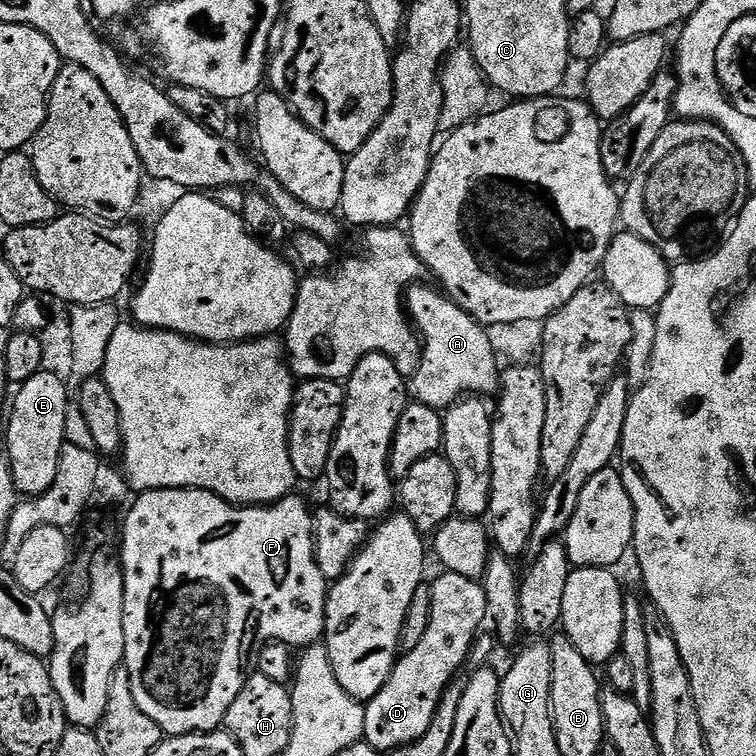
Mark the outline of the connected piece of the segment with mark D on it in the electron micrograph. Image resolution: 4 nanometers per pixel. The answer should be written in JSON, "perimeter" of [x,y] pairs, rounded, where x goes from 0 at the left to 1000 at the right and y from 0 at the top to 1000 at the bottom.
{"perimeter":[[[583,755],[581,761],[569,772],[569,828],[563,828],[558,849],[525,872],[511,907],[481,931],[480,983],[499,989],[504,997],[517,997],[522,989],[553,981],[553,976],[569,966],[569,955],[574,955],[587,915],[610,893],[608,882],[612,885],[618,880],[624,852],[636,840],[639,831],[635,829],[646,820],[636,769],[611,765],[611,759],[599,757]]]}

